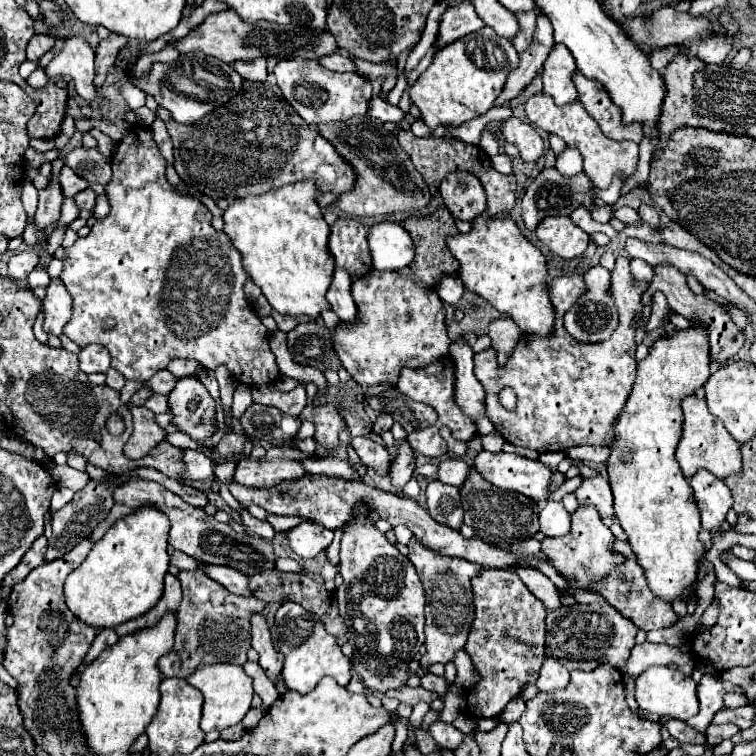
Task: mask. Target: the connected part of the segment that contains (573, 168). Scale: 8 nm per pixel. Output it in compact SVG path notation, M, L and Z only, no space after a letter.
M565 148L559 156L557 156L557 164L555 168L559 168L561 174L579 174L583 172L583 162L581 162L581 154L575 150L575 148Z

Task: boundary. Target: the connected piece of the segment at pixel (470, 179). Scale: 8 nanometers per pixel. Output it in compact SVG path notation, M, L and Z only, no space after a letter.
M465 170L449 172L439 184L439 192L443 196L445 206L455 218L471 222L487 208L481 180L471 172L465 172Z

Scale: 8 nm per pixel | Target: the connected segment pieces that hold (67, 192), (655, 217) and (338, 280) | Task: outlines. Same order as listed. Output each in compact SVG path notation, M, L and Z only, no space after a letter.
M63 166L61 168L61 176L59 176L59 184L63 190L63 196L75 196L81 190L87 188L87 182L83 182L83 178L79 178L71 168Z
M641 204L639 206L639 216L645 224L649 224L651 228L659 228L659 212L653 208L653 206L647 206L647 204Z
M335 268L331 286L327 290L327 302L343 322L351 322L357 316L357 306L351 298L351 284L353 282L349 272L343 268Z

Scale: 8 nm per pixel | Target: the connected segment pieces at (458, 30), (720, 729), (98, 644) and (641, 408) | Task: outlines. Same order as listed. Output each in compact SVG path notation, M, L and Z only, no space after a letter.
M463 2L455 8L447 8L447 12L443 14L443 20L441 20L441 28L439 28L439 32L441 32L439 48L465 34L477 32L483 26L485 26L483 20L475 14L475 8L469 2Z
M711 724L711 726L707 728L705 738L707 738L707 744L709 744L709 746L717 746L717 744L721 744L723 740L729 740L731 736L735 736L737 732L739 732L739 728L737 728L735 724L721 724L721 726Z
M101 630L101 632L95 636L95 640L93 640L93 644L91 644L87 656L83 658L83 662L87 662L87 664L93 662L105 648L113 646L117 640L119 640L119 636L115 634L115 630Z
M691 322L691 326L687 330L675 330L673 334L669 336L663 336L659 340L653 342L653 346L649 348L649 354L637 364L637 380L633 384L633 392L629 394L627 398L627 404L623 406L623 410L619 412L619 418L613 426L613 436L615 440L609 444L609 458L607 458L607 476L609 476L609 484L611 484L611 490L613 490L613 498L615 498L615 518L617 522L621 524L621 528L627 532L627 540L631 544L631 550L637 558L637 564L643 568L645 572L645 578L647 578L647 584L649 584L649 590L659 598L659 600L665 600L665 602L675 602L679 598L685 598L687 602L695 598L695 584L697 584L697 572L699 572L699 560L701 556L705 554L705 546L703 542L699 540L699 530L701 530L701 522L699 522L699 508L695 506L695 500L693 500L693 494L691 494L691 488L689 488L689 482L685 480L685 476L681 474L681 468L675 460L675 446L679 444L679 434L681 434L681 426L683 426L683 412L679 410L679 402L683 396L695 392L697 388L701 388L705 382L709 380L709 334L707 334L707 328L701 324L701 322Z

